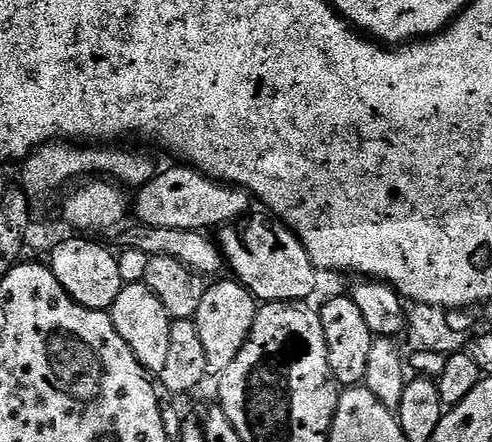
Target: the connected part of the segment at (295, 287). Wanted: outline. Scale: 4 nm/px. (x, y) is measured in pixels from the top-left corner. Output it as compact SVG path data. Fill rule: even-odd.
M243 219L223 224L216 232L216 243L222 250L233 279L245 286L259 302L306 302L318 288L319 269L308 258L298 237L281 222Z

